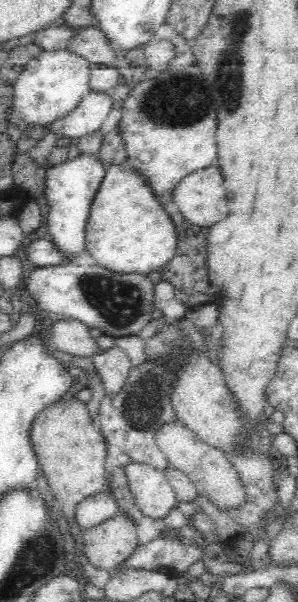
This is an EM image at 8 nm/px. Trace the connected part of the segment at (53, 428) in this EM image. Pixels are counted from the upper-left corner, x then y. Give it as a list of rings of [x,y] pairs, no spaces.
[[[71,395],[48,405],[32,421],[29,429],[30,443],[35,453],[40,473],[46,478],[56,504],[61,509],[72,531],[76,529],[75,509],[88,497],[103,493],[108,483],[104,481],[106,468],[106,441],[97,422],[90,419],[86,404]]]

